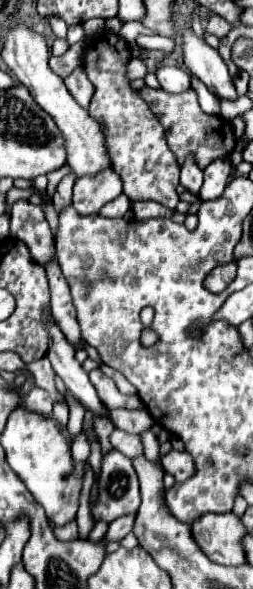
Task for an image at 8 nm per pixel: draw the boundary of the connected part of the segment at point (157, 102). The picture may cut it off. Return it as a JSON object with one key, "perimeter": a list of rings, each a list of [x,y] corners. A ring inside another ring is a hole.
{"perimeter":[[[144,87],[144,89],[140,89],[140,95],[146,99],[152,113],[162,123],[162,127],[166,131],[168,147],[178,157],[178,163],[184,163],[186,155],[192,153],[198,161],[198,167],[204,169],[210,161],[214,161],[218,157],[226,157],[234,151],[234,141],[236,139],[234,139],[234,133],[230,129],[230,123],[226,119],[220,121],[220,117],[212,117],[212,115],[202,113],[194,89],[188,89],[180,95],[170,95],[164,89]],[[220,123],[222,123],[222,129],[220,129]]]}

